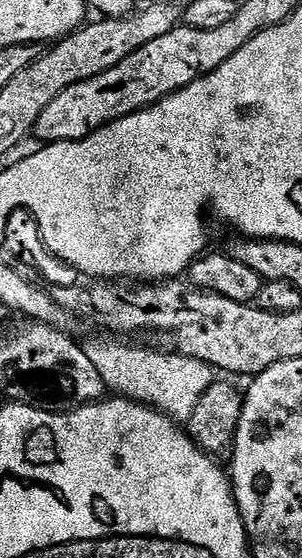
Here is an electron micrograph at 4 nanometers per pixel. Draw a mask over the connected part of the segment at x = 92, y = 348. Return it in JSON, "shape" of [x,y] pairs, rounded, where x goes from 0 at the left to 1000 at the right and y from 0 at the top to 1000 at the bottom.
{"shape":[[[311,609],[281,611],[278,622],[331,677],[344,677],[344,692],[381,711],[487,724],[579,756],[613,756],[649,735],[675,699],[715,685],[712,661],[689,649],[596,638],[576,627],[507,631],[497,624],[427,624],[417,616],[321,616]]]}

